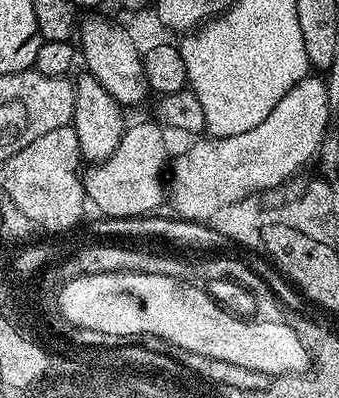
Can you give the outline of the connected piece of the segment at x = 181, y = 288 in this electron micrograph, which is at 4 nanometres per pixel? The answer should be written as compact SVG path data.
M107 272L91 274L90 276L74 276L72 280L66 280L61 284L55 304L60 308L60 319L69 323L73 328L86 328L87 330L99 330L103 334L119 335L123 337L156 337L159 341L165 341L168 345L181 349L182 353L188 354L193 358L209 358L222 359L226 366L234 364L237 368L246 368L249 372L259 372L264 376L292 376L301 374L310 367L311 357L309 355L309 347L299 338L299 334L293 329L292 323L279 320L280 318L262 318L263 320L240 320L237 316L232 316L229 312L224 312L207 293L201 288L196 288L193 282L186 282L184 279L175 277L165 277L163 274L143 273L143 272Z

